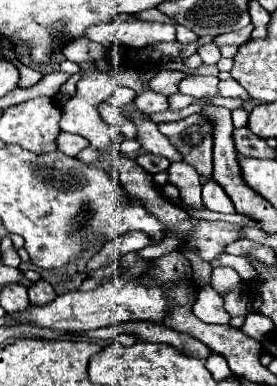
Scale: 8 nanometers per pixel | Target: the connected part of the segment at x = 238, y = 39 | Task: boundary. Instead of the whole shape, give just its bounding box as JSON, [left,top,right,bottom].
[214,23,254,45]

